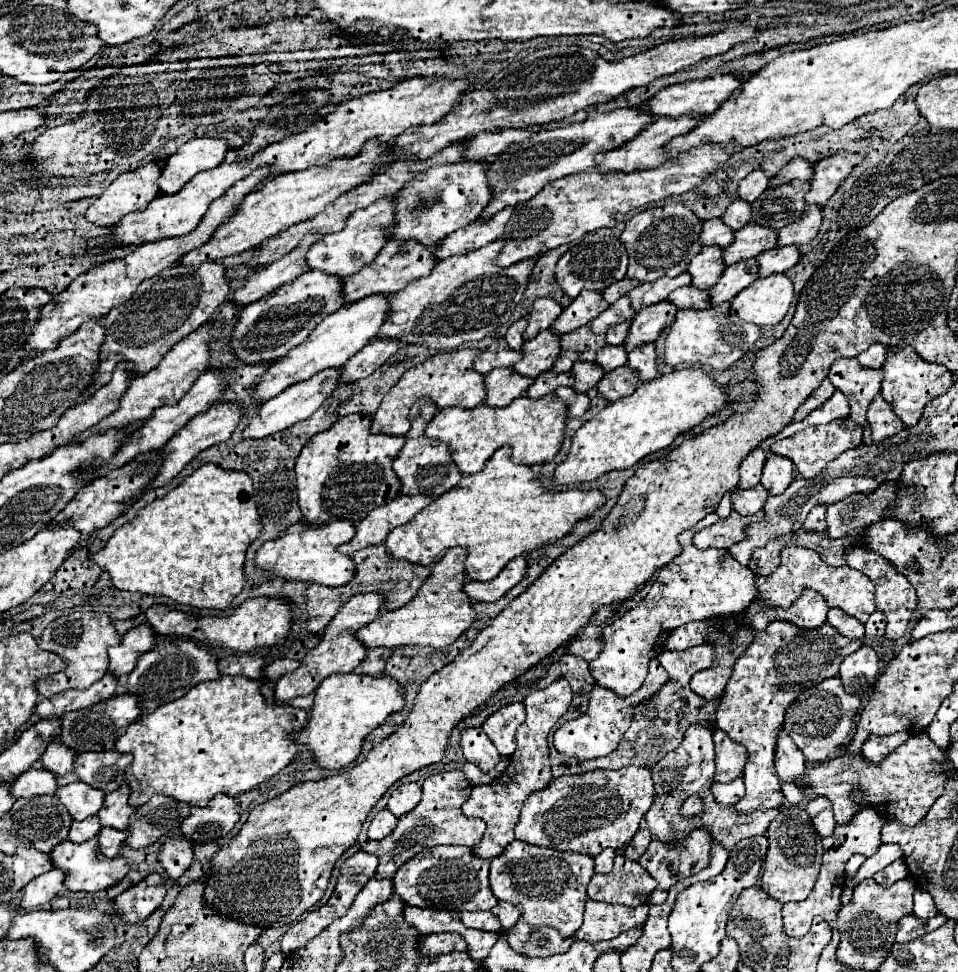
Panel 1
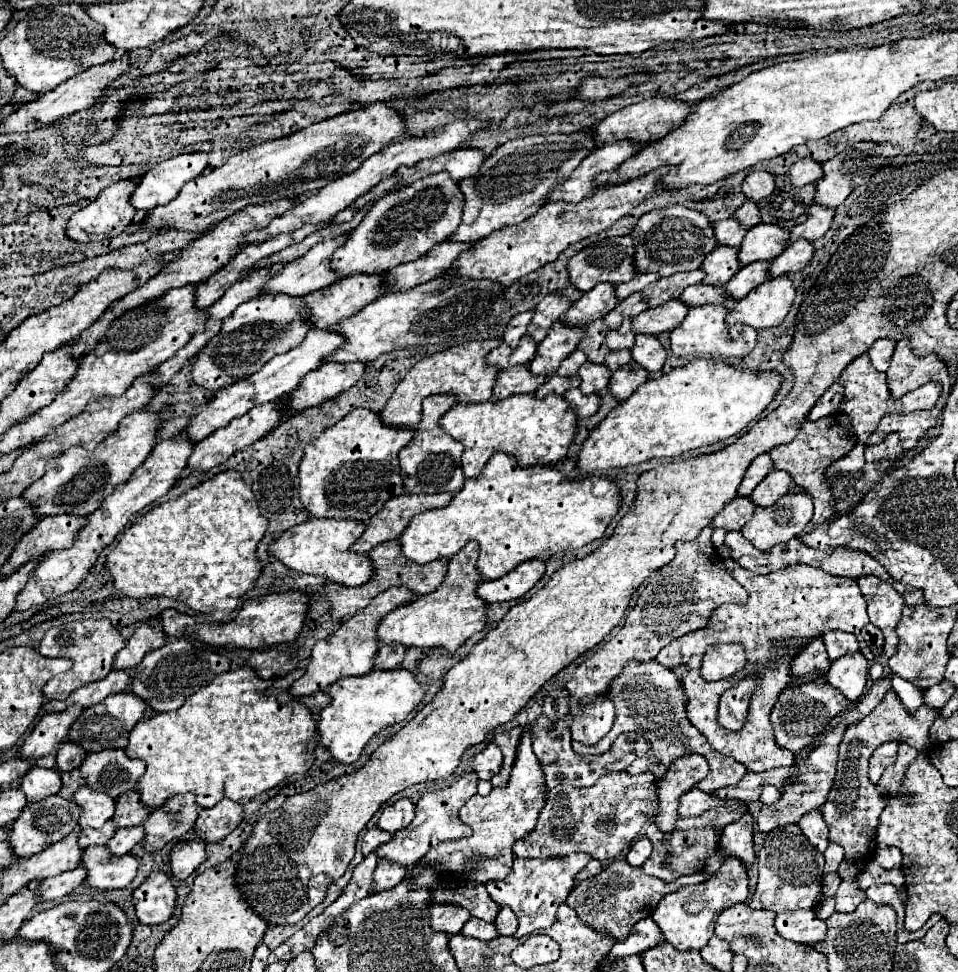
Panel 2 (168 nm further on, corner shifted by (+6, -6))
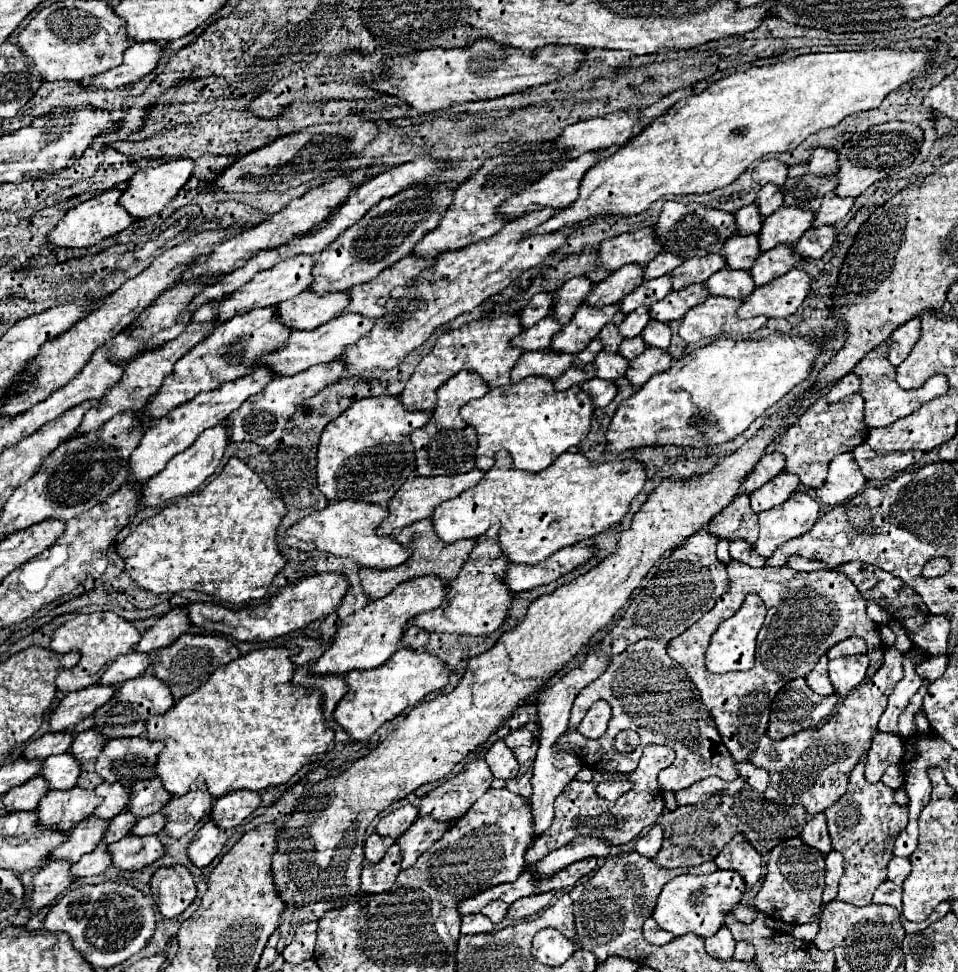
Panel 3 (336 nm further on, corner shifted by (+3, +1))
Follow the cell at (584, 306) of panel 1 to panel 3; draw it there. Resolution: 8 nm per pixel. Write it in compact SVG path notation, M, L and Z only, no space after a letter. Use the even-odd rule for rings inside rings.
M627 264L619 270L615 270L611 276L607 276L603 282L595 284L589 292L585 304L589 306L609 306L621 302L631 290L635 290L639 284L643 284L643 266L639 264Z

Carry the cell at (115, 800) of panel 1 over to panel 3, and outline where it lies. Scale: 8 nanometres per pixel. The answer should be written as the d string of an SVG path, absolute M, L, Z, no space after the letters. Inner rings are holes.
M159 778L153 780L141 780L133 786L133 796L127 806L133 816L143 818L159 812L173 796L163 788L163 782Z

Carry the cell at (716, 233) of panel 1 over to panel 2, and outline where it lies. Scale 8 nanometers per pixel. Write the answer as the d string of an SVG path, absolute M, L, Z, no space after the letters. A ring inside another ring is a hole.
M724 219L720 223L714 223L712 225L714 229L714 235L716 235L716 241L718 245L728 245L728 247L740 247L746 231L740 229L738 221L736 219Z

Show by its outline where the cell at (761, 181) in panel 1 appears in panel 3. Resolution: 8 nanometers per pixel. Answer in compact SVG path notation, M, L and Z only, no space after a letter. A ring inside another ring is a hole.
M779 160L759 162L757 168L753 170L753 180L755 180L759 186L765 186L765 184L783 186L785 180L787 180L787 164L779 162Z

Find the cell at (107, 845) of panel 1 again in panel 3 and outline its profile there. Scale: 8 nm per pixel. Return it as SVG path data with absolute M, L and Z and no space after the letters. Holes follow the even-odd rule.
M157 812L153 816L147 816L147 818L141 818L137 824L135 824L135 830L133 834L139 834L139 836L145 836L145 834L159 834L167 824L167 818Z

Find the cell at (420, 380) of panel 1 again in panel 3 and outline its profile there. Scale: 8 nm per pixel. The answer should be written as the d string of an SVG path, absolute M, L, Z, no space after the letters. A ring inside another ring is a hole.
M501 314L497 318L475 320L459 330L451 330L437 338L435 348L417 364L409 378L401 400L409 410L433 410L437 406L437 390L451 376L461 370L475 370L491 388L511 384L511 368L523 354L521 348L511 346L511 340L523 330L519 314Z

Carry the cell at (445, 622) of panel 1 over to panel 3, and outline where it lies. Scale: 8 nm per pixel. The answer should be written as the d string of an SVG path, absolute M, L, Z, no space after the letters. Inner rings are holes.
M495 524L483 536L477 538L469 560L463 564L459 576L451 582L451 596L443 602L443 606L415 616L411 624L427 632L449 632L469 636L485 636L495 632L507 618L507 612L513 602L513 592L505 584L507 566L507 558L503 558L499 550L499 524Z

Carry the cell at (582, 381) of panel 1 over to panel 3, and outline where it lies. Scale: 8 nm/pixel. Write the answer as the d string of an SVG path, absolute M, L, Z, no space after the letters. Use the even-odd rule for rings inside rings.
M599 352L595 358L595 366L597 366L597 376L603 380L617 380L625 376L625 370L629 366L629 360L619 356L619 354L611 354L611 352Z

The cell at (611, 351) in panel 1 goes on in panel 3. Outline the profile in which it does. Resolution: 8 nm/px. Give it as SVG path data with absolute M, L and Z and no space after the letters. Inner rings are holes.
M635 336L635 338L625 338L625 342L621 344L619 354L621 354L621 356L625 356L627 360L633 360L633 358L637 358L637 356L639 356L645 348L647 348L647 346L643 344L643 338L641 338L641 336Z

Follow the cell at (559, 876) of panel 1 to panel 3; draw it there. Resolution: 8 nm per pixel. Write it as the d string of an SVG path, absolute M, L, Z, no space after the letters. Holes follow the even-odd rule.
M579 836L571 844L547 854L541 862L527 866L527 870L533 870L537 876L551 876L565 866L583 860L583 858L607 858L611 852L611 844L603 838L593 838L593 836Z

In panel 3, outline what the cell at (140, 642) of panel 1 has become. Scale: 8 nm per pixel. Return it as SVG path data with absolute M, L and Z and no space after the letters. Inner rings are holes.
M173 608L169 614L159 618L155 622L155 626L151 626L143 634L143 638L139 640L135 650L139 650L139 652L153 652L153 650L159 650L163 646L169 646L179 636L187 634L189 626L191 626L191 620L187 616L187 610L185 608Z

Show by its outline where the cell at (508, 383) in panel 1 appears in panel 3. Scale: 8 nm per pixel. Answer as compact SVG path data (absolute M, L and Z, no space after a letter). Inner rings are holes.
M523 352L519 362L515 364L511 372L511 382L521 382L527 376L547 376L555 380L559 374L563 374L571 364L575 356L567 356L565 352Z

